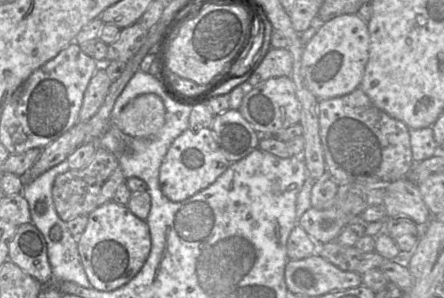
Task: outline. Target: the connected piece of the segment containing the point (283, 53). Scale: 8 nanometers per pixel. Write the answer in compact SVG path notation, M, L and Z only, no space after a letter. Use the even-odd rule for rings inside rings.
M270 48L248 82L254 87L269 78L290 77L292 66L293 58L287 48Z

